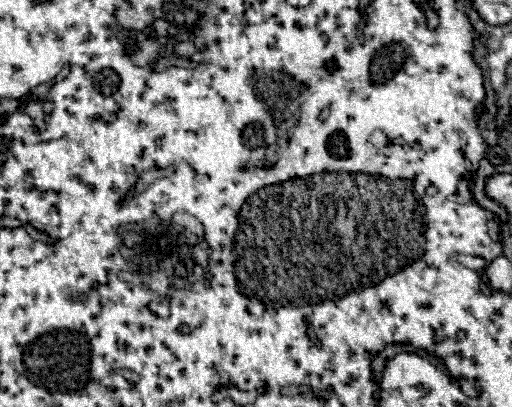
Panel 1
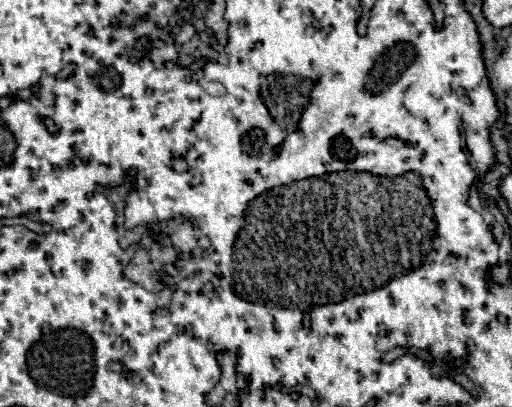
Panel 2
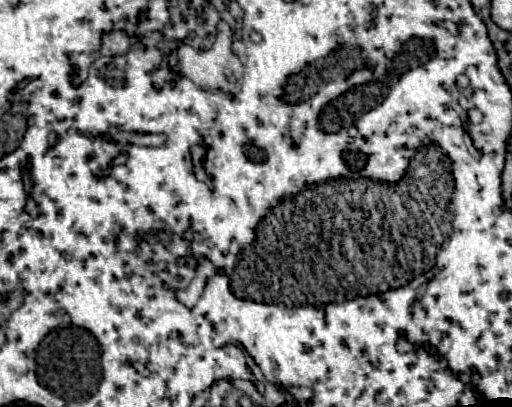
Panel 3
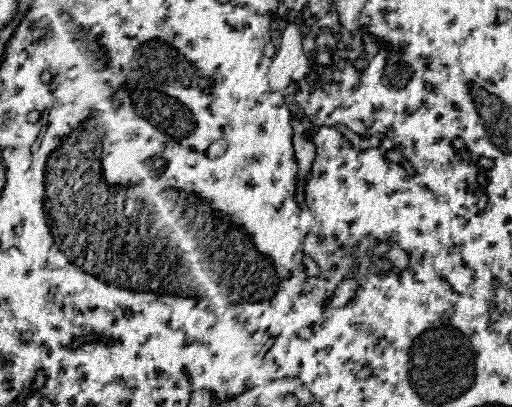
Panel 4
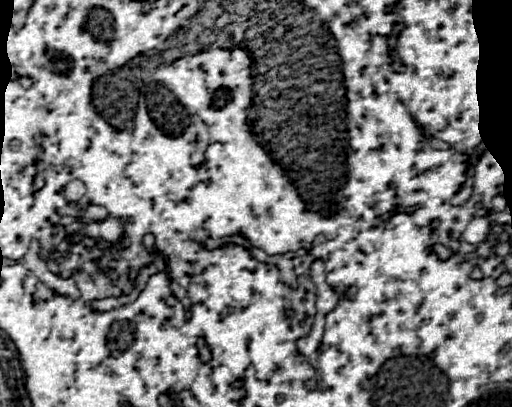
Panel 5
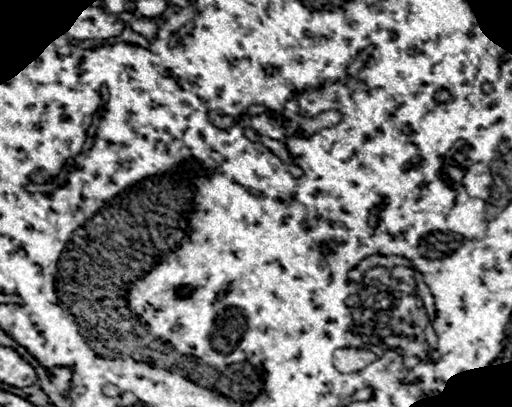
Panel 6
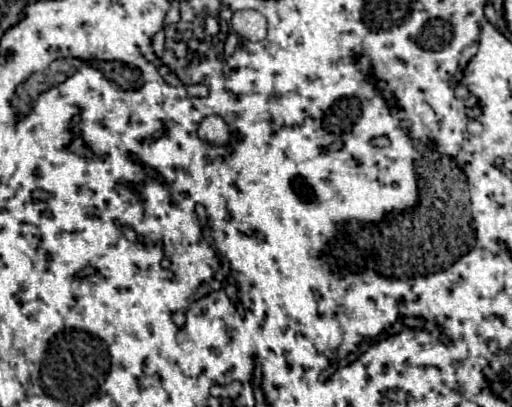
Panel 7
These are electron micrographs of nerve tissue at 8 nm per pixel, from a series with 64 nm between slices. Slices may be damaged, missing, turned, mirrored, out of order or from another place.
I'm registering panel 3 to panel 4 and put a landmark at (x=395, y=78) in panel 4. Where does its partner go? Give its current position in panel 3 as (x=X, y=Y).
(x=118, y=75)

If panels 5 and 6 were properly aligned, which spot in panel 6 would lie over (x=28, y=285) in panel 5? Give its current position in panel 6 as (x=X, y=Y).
(x=452, y=347)

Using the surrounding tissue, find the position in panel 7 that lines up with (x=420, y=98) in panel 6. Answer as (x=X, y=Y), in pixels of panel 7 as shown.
(x=56, y=209)

